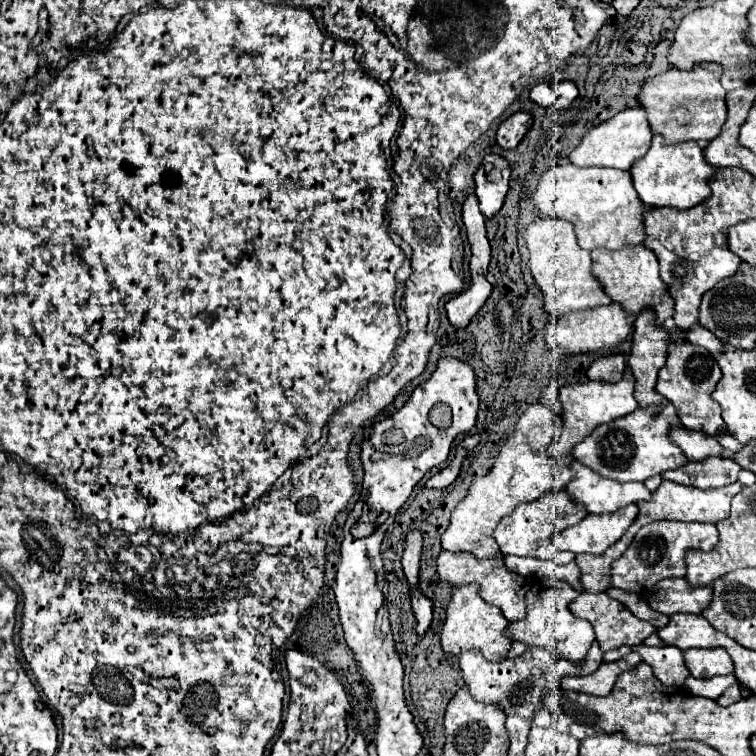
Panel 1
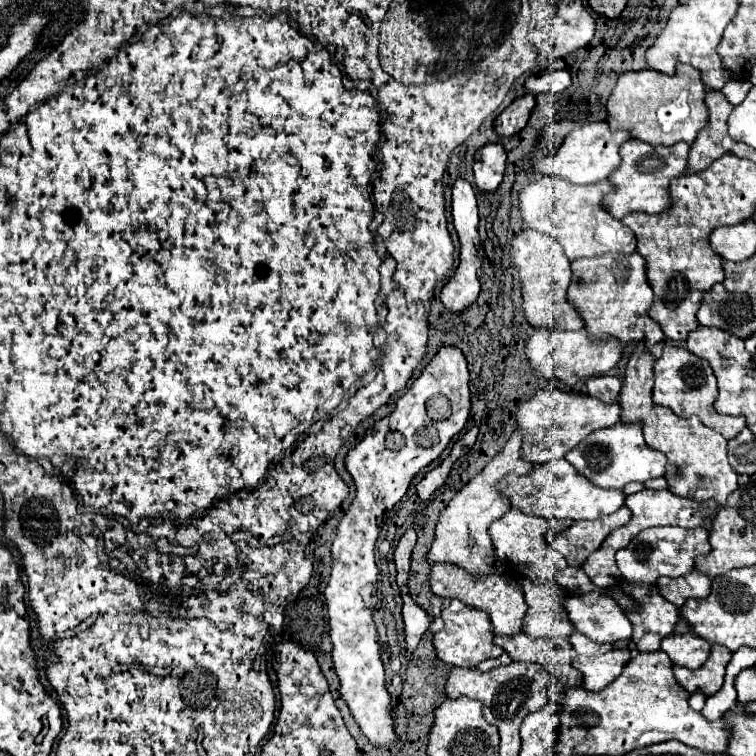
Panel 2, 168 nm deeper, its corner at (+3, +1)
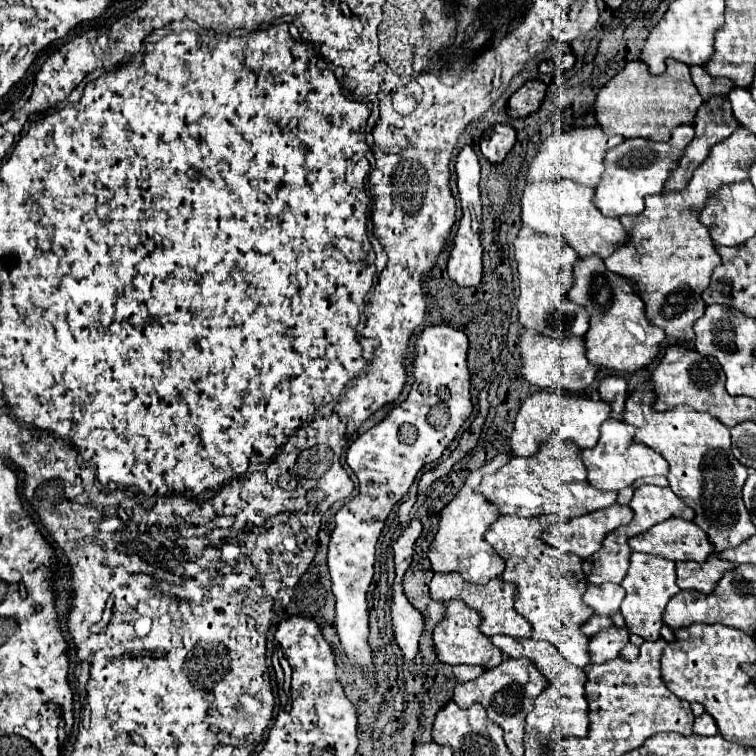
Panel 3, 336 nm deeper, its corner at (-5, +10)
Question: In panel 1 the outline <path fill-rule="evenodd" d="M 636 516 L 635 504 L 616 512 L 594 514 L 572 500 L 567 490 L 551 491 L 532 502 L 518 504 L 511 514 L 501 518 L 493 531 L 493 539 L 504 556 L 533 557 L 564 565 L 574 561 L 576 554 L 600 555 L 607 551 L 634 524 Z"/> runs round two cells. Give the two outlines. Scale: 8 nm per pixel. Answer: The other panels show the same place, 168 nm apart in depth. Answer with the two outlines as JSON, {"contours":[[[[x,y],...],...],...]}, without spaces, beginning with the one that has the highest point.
{"contours":[[[[567,490],[547,492],[537,500],[518,504],[511,514],[501,518],[499,525],[493,531],[493,539],[504,556],[533,557],[558,565],[569,564],[574,561],[575,555],[569,551],[560,550],[553,542],[553,536],[579,523],[587,514],[584,506],[572,500]]],[[[635,504],[619,508],[616,512],[588,513],[579,523],[555,533],[553,542],[560,550],[572,554],[598,554],[617,543],[617,540],[634,524],[638,516]]]]}

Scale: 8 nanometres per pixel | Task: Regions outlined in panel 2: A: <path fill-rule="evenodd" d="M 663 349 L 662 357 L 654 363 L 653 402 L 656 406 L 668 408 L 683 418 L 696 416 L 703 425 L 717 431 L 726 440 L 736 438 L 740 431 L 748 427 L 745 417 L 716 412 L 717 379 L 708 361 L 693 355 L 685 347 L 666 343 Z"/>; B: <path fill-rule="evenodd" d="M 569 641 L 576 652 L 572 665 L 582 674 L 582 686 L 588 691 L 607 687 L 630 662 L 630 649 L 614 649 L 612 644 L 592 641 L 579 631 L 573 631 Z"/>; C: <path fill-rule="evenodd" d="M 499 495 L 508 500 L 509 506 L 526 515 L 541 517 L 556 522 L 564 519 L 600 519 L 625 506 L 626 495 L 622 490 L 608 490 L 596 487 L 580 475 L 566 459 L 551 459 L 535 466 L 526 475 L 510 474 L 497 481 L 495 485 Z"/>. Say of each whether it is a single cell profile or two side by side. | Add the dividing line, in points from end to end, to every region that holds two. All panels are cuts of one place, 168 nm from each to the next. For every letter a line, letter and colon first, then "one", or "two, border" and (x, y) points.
A: one
B: two, border (612, 647), (610, 650), (600, 654), (576, 653)
C: one

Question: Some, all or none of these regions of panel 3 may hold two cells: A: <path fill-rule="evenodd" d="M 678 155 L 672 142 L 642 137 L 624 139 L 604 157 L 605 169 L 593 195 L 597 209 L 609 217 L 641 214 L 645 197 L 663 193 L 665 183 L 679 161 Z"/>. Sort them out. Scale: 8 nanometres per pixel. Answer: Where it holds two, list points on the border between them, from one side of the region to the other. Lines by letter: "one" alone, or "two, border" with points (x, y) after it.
A: one

